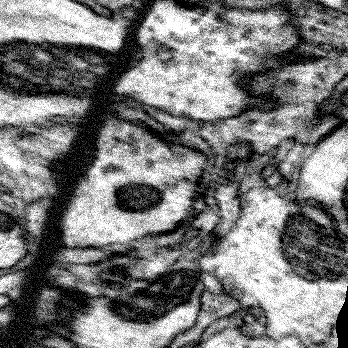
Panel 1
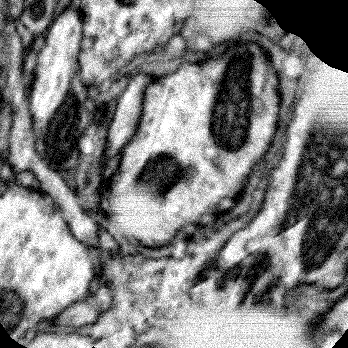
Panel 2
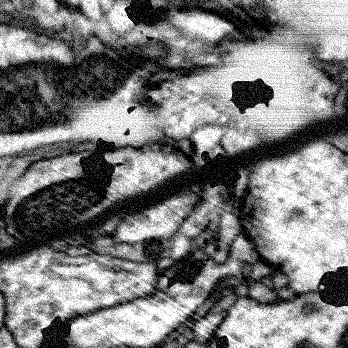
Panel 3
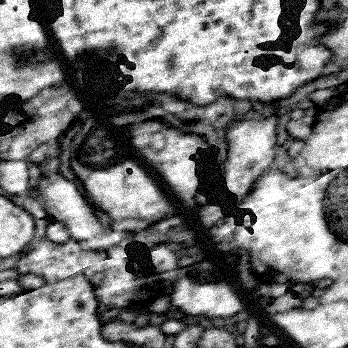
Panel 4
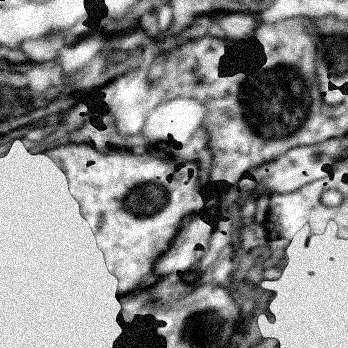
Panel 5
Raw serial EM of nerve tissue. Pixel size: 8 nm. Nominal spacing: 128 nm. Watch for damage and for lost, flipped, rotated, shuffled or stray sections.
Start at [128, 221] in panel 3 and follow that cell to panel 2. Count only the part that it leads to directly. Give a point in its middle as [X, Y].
[122, 126]

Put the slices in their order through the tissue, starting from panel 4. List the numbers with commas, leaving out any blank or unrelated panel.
4, 1, 2, 3, 5

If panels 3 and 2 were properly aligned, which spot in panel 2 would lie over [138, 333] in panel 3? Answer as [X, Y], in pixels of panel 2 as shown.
[56, 33]

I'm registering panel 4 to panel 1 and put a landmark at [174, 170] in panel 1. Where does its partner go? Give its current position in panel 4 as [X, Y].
[177, 169]

